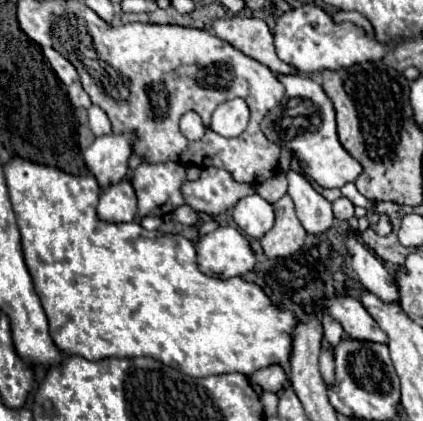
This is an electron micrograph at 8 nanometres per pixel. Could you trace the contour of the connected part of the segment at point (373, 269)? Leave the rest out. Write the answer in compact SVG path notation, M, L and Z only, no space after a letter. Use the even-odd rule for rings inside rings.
M347 232L347 248L351 252L351 268L357 274L359 282L365 290L379 296L383 302L399 302L399 290L395 284L393 274L385 268L385 264L375 258L357 238L353 232Z

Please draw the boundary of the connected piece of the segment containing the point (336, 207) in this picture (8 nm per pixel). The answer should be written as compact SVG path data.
M337 198L335 202L331 202L331 206L337 220L349 220L353 216L353 204L347 202L347 198Z

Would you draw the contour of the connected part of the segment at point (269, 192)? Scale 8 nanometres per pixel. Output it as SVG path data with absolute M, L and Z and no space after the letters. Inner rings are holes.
M277 172L273 178L257 186L257 194L263 196L271 204L275 204L281 196L285 196L285 192L287 192L287 178L283 172Z

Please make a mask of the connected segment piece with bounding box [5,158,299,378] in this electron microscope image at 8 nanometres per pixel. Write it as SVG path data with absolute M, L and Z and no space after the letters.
M13 158L9 164L5 164L5 178L7 178L7 186L9 186L9 198L13 204L13 212L17 216L21 240L23 240L25 264L27 264L27 270L29 270L33 282L35 282L35 290L41 298L45 314L49 318L51 338L55 340L57 348L63 354L83 356L87 360L101 360L101 358L111 358L111 356L115 356L115 358L149 356L149 358L159 360L161 364L171 366L171 368L175 368L175 370L179 370L191 378L207 378L207 376L231 374L231 372L239 372L239 374L251 378L261 368L267 368L271 364L283 366L285 362L289 362L291 350L293 350L293 328L299 324L299 320L295 318L295 314L291 310L277 308L259 284L247 282L239 276L227 278L227 280L205 276L197 268L195 246L187 238L183 238L183 246L181 246L179 242L175 242L173 238L169 238L165 234L159 234L159 236L147 234L137 222L109 224L109 222L99 220L95 214L95 206L97 206L95 202L99 198L99 186L97 186L95 178L91 178L91 176L71 176L71 174L65 174L65 172L49 168L49 166L35 166L33 162L23 162L21 158Z

